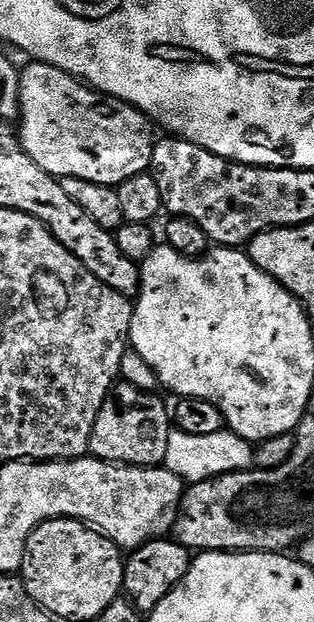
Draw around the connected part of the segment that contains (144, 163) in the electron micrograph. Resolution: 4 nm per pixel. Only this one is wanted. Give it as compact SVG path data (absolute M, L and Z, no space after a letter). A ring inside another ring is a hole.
M31 61L29 65L23 65L18 75L18 105L22 122L20 141L24 152L28 152L44 172L59 180L79 178L116 188L124 180L149 171L156 134L150 131L151 119L141 110L119 98L111 98L109 94L99 94L87 83L47 62Z

